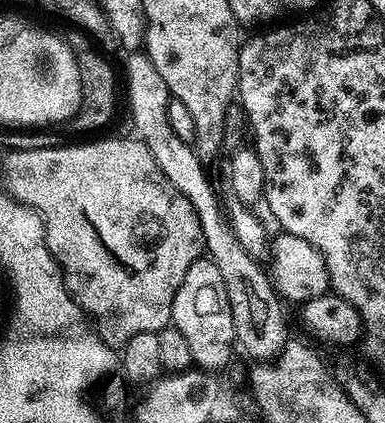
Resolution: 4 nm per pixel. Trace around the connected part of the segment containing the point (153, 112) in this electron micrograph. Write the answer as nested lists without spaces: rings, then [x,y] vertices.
[[[133,51],[125,61],[125,77],[123,73],[123,89],[129,92],[129,117],[133,120],[132,132],[145,144],[147,151],[155,163],[159,163],[159,171],[167,175],[171,187],[179,191],[195,207],[195,215],[199,215],[199,227],[203,227],[205,253],[209,260],[219,267],[219,275],[223,275],[223,287],[227,287],[227,299],[231,303],[232,326],[235,327],[236,344],[253,359],[265,362],[274,359],[289,340],[285,309],[282,298],[271,280],[270,274],[261,270],[262,266],[235,239],[235,231],[225,214],[222,198],[217,198],[209,177],[205,174],[206,166],[197,157],[196,148],[190,142],[179,139],[171,127],[171,119],[167,119],[167,107],[171,100],[167,83],[163,83],[163,75],[159,75],[155,63],[151,63],[148,53]]]

